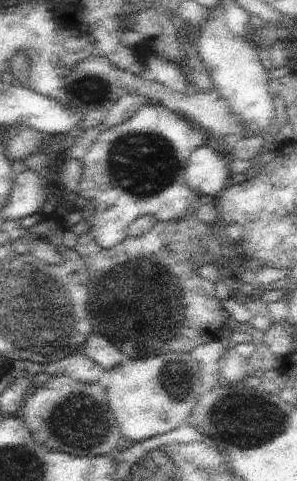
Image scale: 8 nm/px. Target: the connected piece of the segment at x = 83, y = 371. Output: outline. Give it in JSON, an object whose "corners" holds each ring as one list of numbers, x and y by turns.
{"corners":[[83,350,58,362,47,364,45,370,50,376,69,376,74,380,81,380,81,382,104,381,102,377,106,371,91,360]]}

